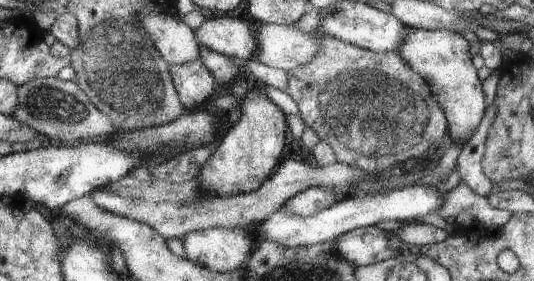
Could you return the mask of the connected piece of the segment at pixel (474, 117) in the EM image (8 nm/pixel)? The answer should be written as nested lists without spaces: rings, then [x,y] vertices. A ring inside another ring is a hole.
[[[409,28],[408,34],[402,39],[402,44],[396,51],[406,63],[417,72],[428,85],[438,100],[438,106],[445,111],[447,133],[452,143],[467,140],[482,121],[485,109],[485,96],[482,92],[482,82],[475,74],[475,67],[467,51],[469,44],[459,32],[448,29],[422,30]]]

